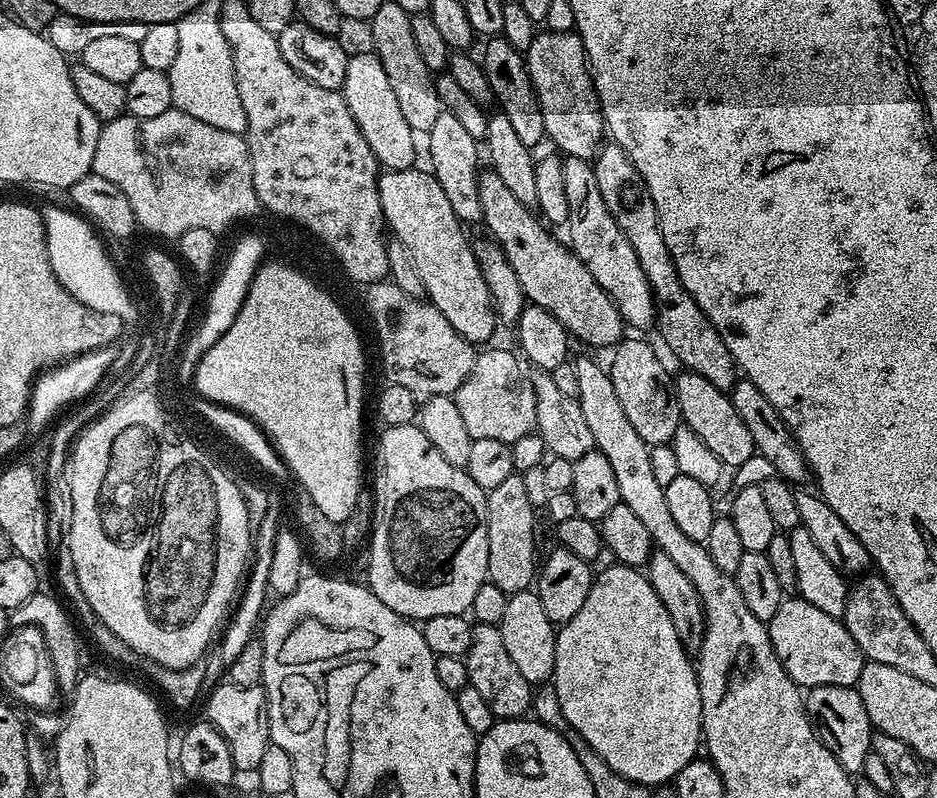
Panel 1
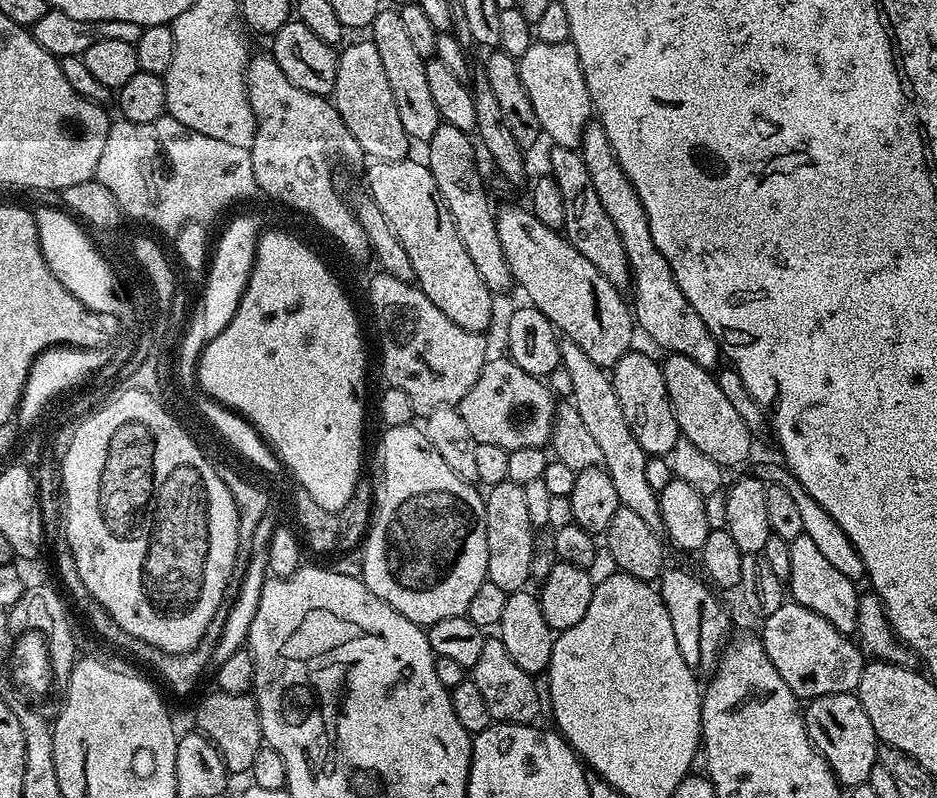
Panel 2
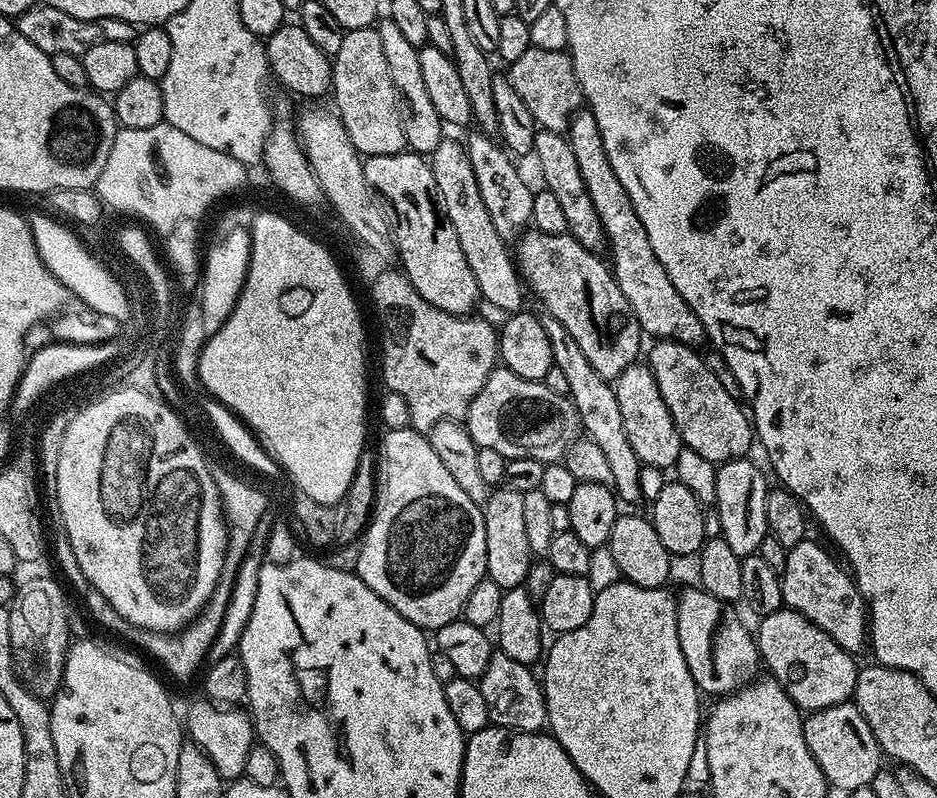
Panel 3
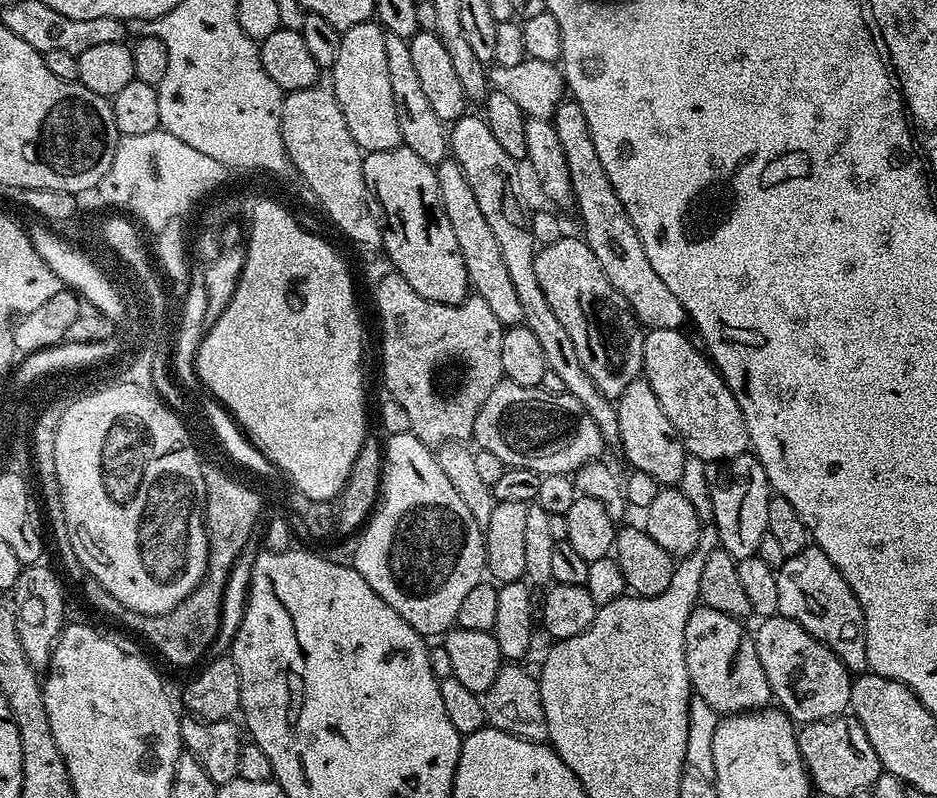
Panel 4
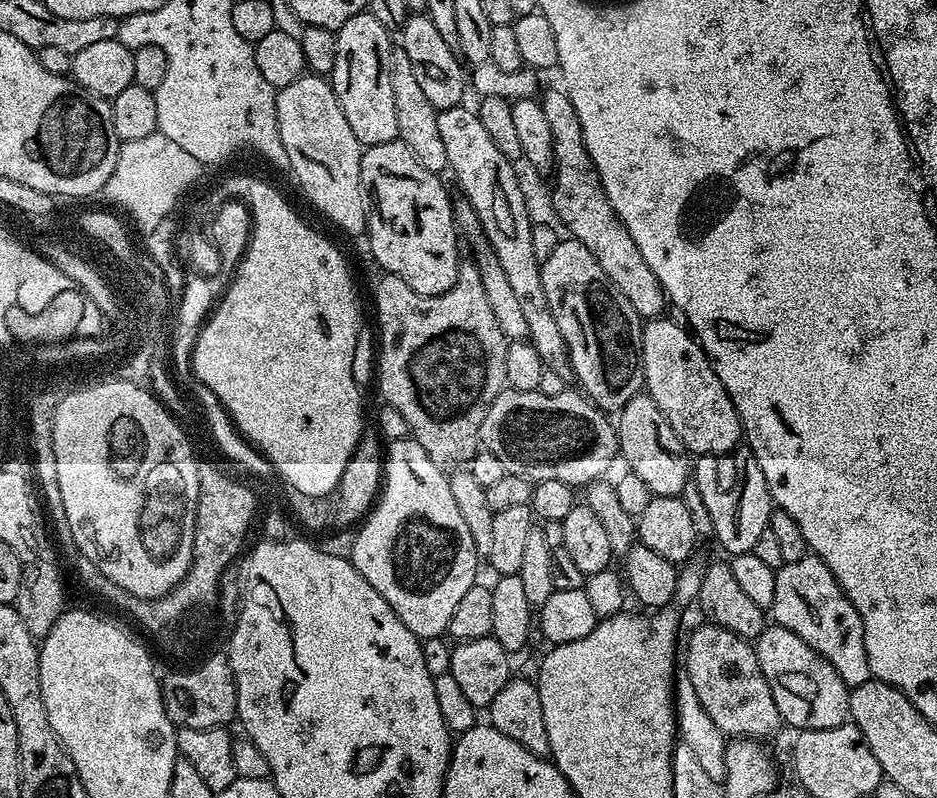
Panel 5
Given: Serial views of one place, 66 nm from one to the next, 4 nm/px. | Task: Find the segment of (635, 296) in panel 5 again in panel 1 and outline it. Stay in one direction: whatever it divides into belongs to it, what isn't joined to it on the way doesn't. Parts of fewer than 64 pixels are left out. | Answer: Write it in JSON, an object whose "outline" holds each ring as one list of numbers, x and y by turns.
{"outline":[[608,142,596,153,591,166,594,179,598,181,598,191,602,193,602,202,606,202,606,210,610,210,622,234,630,238,630,246,634,246,634,254,638,254,642,272,650,282,658,305,654,324,657,329,660,327,660,336,664,339,665,346,684,363,683,367,687,371,702,374,702,378,706,378,706,382,716,388,731,389,738,372,736,361,730,350,726,350,726,342,722,342,718,330,714,330,706,314,702,314,698,302,694,302,686,286,682,286,682,278,678,278,678,270,662,238,654,198,650,198,648,188,640,179,634,162,628,157,626,150,622,150,622,146]]}

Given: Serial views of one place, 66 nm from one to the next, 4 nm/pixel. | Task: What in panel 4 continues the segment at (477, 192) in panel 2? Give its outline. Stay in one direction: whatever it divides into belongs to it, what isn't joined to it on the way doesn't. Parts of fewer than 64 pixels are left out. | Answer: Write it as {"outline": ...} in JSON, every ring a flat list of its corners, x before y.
{"outline":[[451,158,435,165,438,178,438,194,442,194,442,210,446,210,446,218,450,218,450,226,454,230,454,239,458,241,458,250,462,250,462,258,466,262,468,283,480,296,498,322,505,326,522,324,524,315,518,297,514,295,514,286,510,282,510,274,506,270,506,262,502,262,502,250,498,250,498,241,478,206,478,198,474,198,474,190,470,190,470,182,466,182,466,174,462,174,462,166]]}

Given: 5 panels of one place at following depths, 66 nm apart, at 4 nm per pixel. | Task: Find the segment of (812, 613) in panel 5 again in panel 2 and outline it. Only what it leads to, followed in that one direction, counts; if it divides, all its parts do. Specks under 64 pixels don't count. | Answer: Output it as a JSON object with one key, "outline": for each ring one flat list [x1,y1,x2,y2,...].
{"outline":[[806,535,794,538,789,543,788,549,790,550,790,578,786,582,786,588,791,599,797,604,806,606,806,610,814,610,814,614,826,618,826,622,830,622,834,630,845,634,855,633,861,595,858,589,856,590,857,581,840,574,838,569,833,567,817,549,813,539]]}

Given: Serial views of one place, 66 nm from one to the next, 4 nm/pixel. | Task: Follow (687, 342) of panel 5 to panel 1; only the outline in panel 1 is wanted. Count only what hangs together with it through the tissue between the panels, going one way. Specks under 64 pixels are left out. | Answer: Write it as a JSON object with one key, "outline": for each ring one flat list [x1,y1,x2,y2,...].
{"outline":[[687,370,681,373,681,376,677,375,674,380,681,421,692,428,694,434,702,438,702,442,706,442,706,447,714,454,714,458,718,458,732,470,742,466,748,458,757,454,757,448,746,423,742,422,738,410,732,405,731,395,725,389,708,384,702,374]]}

